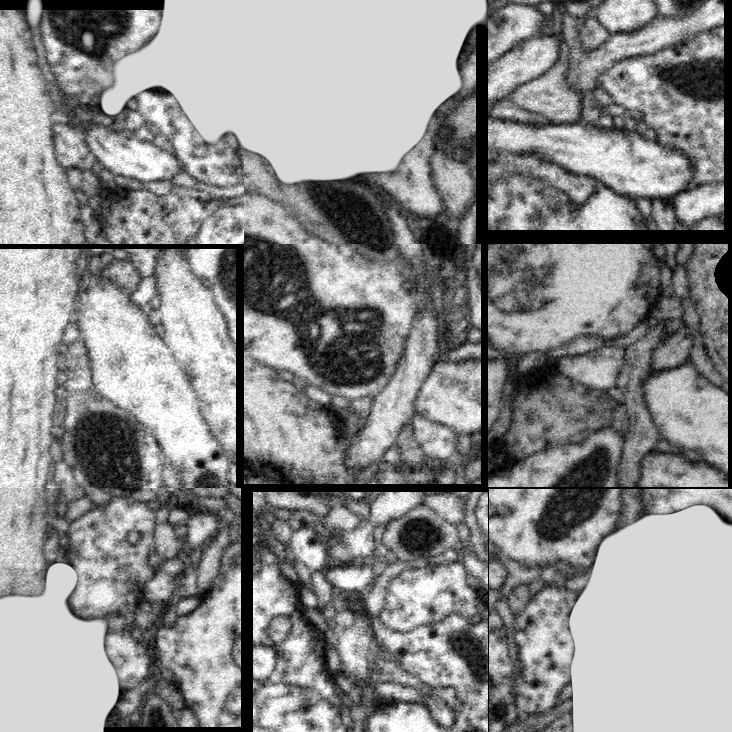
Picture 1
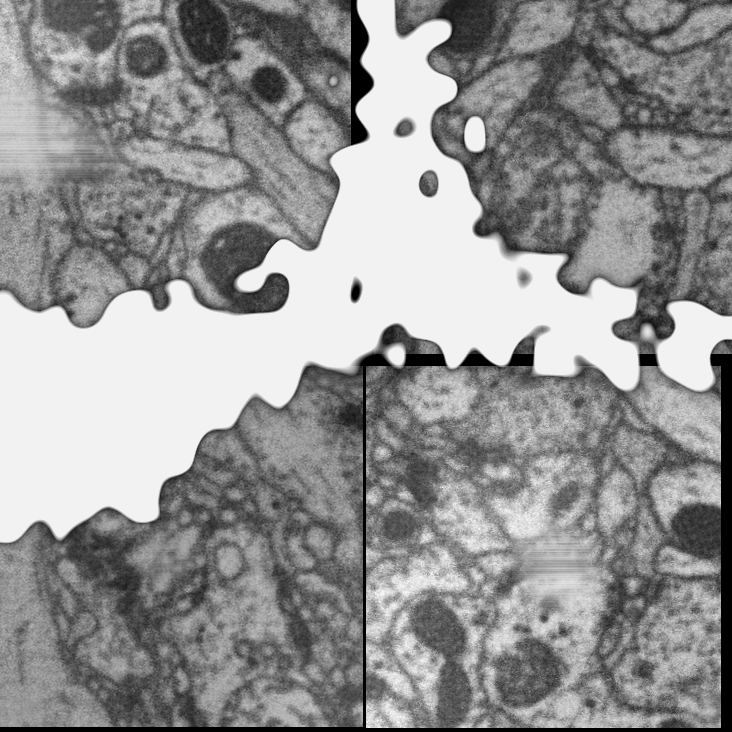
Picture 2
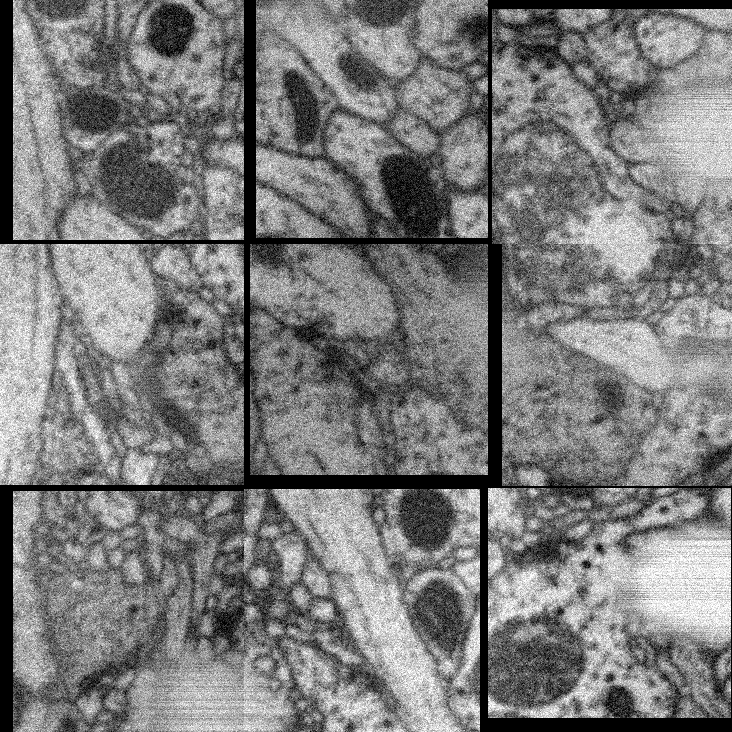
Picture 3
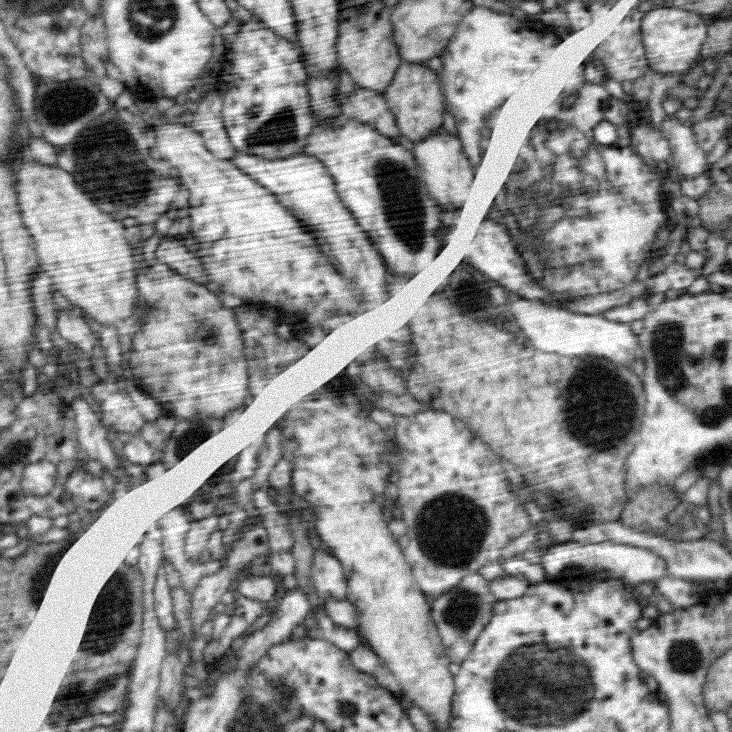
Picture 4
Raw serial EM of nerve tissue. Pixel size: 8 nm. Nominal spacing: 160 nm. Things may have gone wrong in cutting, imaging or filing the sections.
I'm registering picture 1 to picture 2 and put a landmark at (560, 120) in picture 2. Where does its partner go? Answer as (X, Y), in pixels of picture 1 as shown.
(543, 119)

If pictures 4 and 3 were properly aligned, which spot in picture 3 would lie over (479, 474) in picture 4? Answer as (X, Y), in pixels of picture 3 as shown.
(469, 445)

